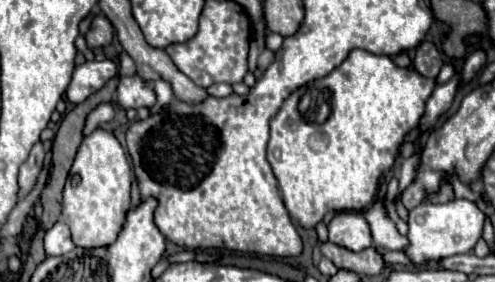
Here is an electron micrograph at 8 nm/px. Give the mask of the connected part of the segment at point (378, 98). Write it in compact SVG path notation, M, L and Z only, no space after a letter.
M352 49L348 53L348 57L330 75L326 75L324 79L318 79L316 83L310 83L310 85L304 85L304 87L296 89L284 101L282 109L278 111L278 115L270 121L270 141L268 141L268 163L272 165L272 171L276 175L276 179L278 179L278 187L280 187L280 193L282 193L282 201L284 201L286 211L290 213L290 217L294 217L304 229L314 229L324 219L324 215L328 211L364 211L364 209L368 209L374 203L374 195L378 191L378 185L380 185L382 175L394 165L394 159L396 159L396 153L398 153L398 147L400 147L402 139L406 137L406 133L414 125L418 125L418 121L420 121L420 117L424 113L424 105L426 105L430 93L434 91L434 87L436 87L436 81L434 79L422 77L412 67L402 69L390 57L372 55L372 53L362 51L362 49Z

